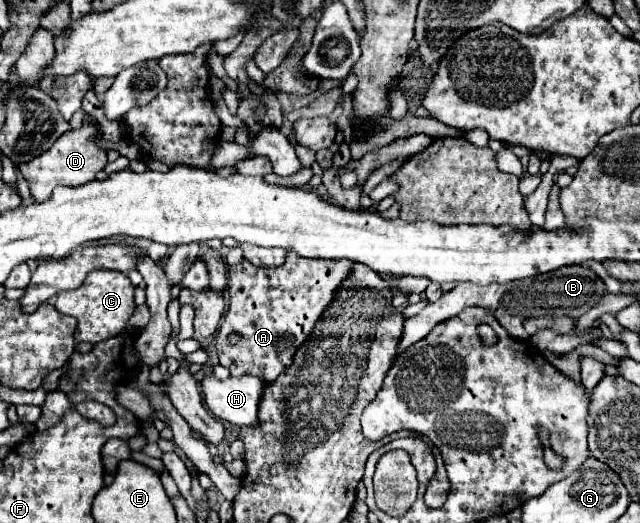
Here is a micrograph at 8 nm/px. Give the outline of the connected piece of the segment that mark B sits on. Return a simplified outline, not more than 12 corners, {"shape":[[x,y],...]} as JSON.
{"shape":[[589,267],[511,283],[459,283],[405,319],[399,351],[465,307],[513,339],[541,315],[581,317],[605,293]]}

